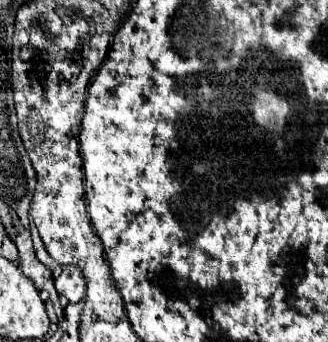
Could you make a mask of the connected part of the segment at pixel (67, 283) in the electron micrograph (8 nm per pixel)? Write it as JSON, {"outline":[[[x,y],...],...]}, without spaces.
{"outline":[[[64,266],[62,274],[54,280],[54,284],[56,284],[58,294],[66,296],[72,304],[76,304],[76,302],[80,302],[84,298],[86,282],[84,282],[82,272],[76,266]]]}

